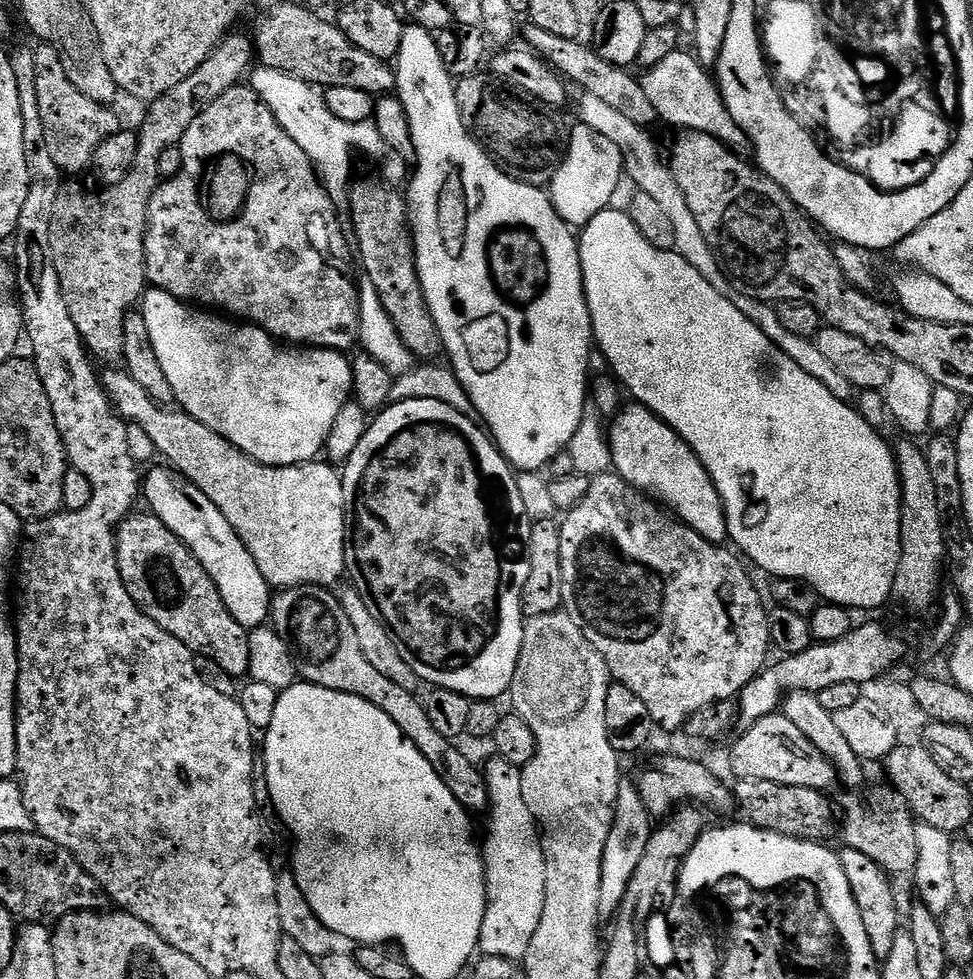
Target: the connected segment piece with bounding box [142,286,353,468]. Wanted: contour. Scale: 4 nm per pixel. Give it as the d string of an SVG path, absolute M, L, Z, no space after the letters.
M162 286L149 287L145 291L142 297L142 311L146 318L146 326L150 329L150 342L154 342L154 354L158 354L158 363L162 365L162 371L166 374L166 378L176 395L175 403L188 415L198 422L210 426L210 430L214 430L222 438L226 438L235 448L242 450L259 464L273 464L276 468L285 468L291 464L307 464L315 461L319 457L316 456L319 452L321 455L325 451L330 426L334 426L334 418L338 418L338 410L342 410L342 406L349 403L350 397L353 395L352 366L349 357L345 353L330 348L281 346L269 332L256 327L255 324L236 323L223 315L201 310L199 307L181 300L179 296L173 296Z

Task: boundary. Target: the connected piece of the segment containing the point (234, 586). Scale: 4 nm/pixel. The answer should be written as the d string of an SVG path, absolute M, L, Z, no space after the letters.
M149 467L142 480L142 496L152 507L149 508L151 515L157 516L192 551L194 558L198 558L202 570L206 570L214 586L218 586L218 594L222 594L222 602L226 610L230 610L234 622L249 630L267 625L274 592L266 578L262 578L258 562L254 562L234 526L226 522L222 510L218 510L218 506L214 506L198 486L171 467L156 467Z

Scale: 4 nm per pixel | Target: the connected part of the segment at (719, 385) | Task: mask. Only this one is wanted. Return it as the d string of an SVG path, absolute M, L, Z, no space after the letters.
M577 123L571 129L568 150L563 153L560 168L552 175L550 185L550 199L556 207L556 213L569 226L589 223L584 233L578 236L580 265L584 275L588 313L592 316L592 335L599 351L608 359L609 369L626 389L627 395L628 392L632 395L629 397L635 403L644 405L654 415L663 418L692 447L694 454L698 454L724 503L731 543L749 561L752 559L758 567L765 568L769 577L806 582L819 594L821 601L829 604L840 604L843 608L853 610L882 607L888 596L893 595L892 587L900 561L900 475L896 469L893 449L851 408L851 403L834 398L834 394L830 394L830 390L826 390L818 378L810 378L810 374L806 374L806 370L802 370L802 366L791 360L777 344L770 342L770 338L766 338L766 334L762 334L762 330L758 330L758 326L750 322L750 318L746 318L746 314L742 314L742 310L738 310L738 306L734 306L725 293L707 284L702 274L698 274L698 270L686 262L686 258L682 258L675 250L655 248L646 242L627 211L600 212L611 202L612 191L619 186L620 176L622 180L624 175L624 155L618 146L614 146L610 138L590 130L585 124Z

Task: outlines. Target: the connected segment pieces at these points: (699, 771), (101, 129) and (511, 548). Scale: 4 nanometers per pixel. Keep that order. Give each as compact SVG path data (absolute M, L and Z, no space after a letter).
M660 756L644 768L640 780L635 781L642 802L650 814L664 812L668 814L685 802L695 802L705 809L713 808L716 812L728 812L734 808L734 792L728 788L707 768L696 760L687 760L684 756Z
M37 43L34 48L34 86L38 86L38 110L42 114L42 130L46 130L46 146L50 146L50 154L61 173L89 171L100 143L121 131L119 118L109 105L86 98L86 94L66 78L58 50L48 44Z
M430 398L389 403L369 423L362 442L358 442L358 450L350 454L342 468L346 529L344 567L347 579L352 579L349 580L351 587L355 588L362 602L366 602L366 610L370 610L370 614L374 614L374 618L378 618L378 622L388 631L398 654L406 658L406 666L410 666L410 670L414 670L425 685L454 690L472 700L496 700L503 692L505 695L512 687L514 670L522 650L526 623L522 598L526 578L530 578L528 547L533 521L528 519L526 506L522 506L522 494L518 494L516 477L517 473L496 447L495 440L473 417L458 414L458 410L446 406L446 402L434 402Z

